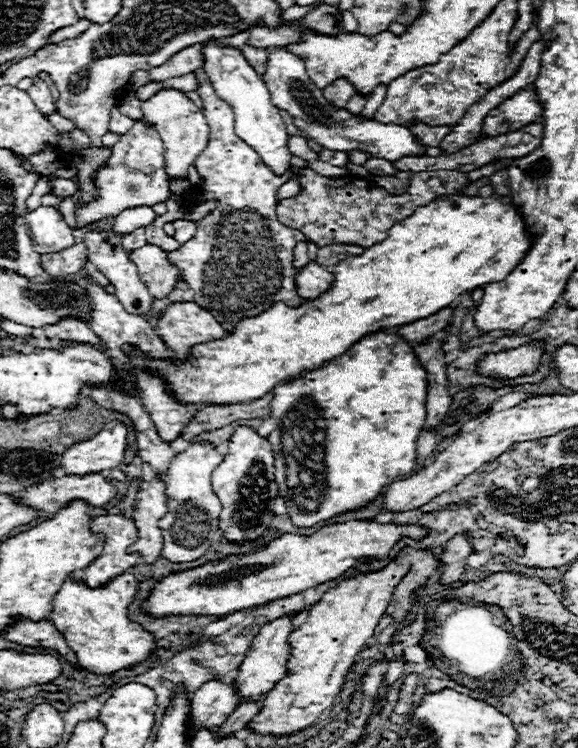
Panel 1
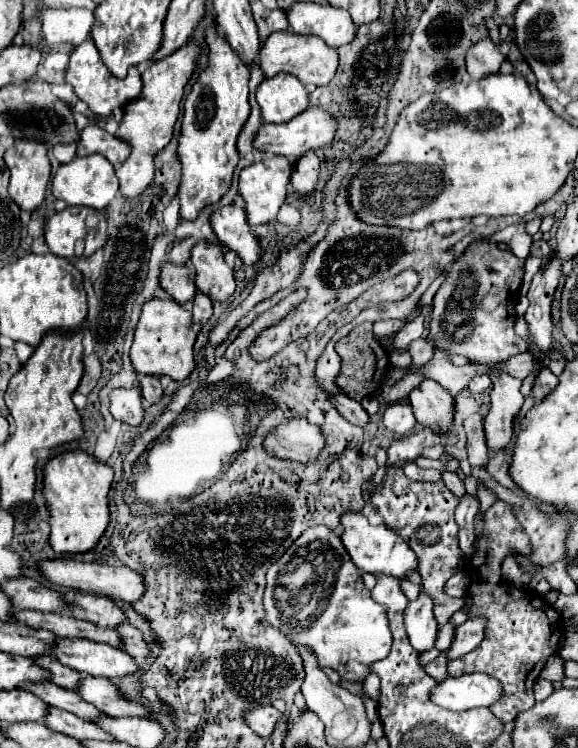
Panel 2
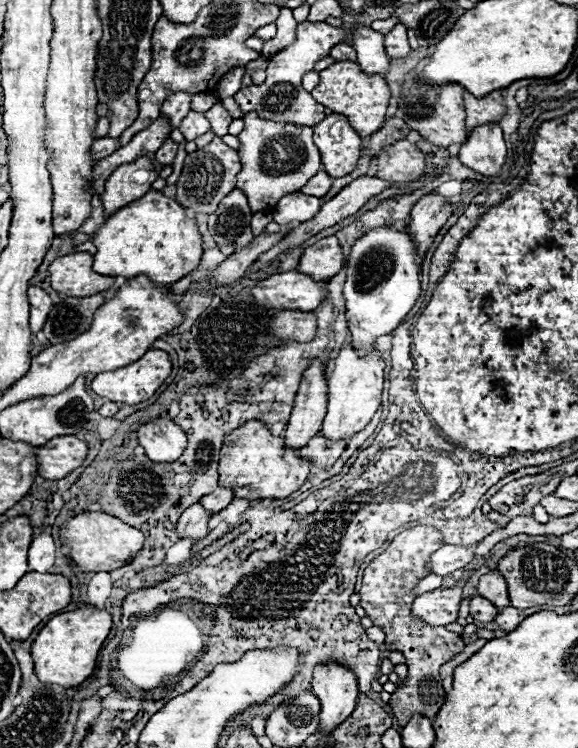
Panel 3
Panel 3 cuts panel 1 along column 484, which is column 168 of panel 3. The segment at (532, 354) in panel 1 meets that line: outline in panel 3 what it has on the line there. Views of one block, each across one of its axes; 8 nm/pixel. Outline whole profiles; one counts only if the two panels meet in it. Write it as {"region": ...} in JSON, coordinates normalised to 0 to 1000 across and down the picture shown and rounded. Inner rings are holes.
{"region":[[[256,468],[242,481],[235,481],[232,487],[170,500],[159,508],[159,521],[166,527],[173,527],[176,532],[187,532],[194,537],[208,537],[208,540],[239,540],[256,535],[260,529],[266,529],[266,524],[284,513],[284,508],[294,503],[298,495],[298,484],[291,479],[291,473],[284,468]]]}

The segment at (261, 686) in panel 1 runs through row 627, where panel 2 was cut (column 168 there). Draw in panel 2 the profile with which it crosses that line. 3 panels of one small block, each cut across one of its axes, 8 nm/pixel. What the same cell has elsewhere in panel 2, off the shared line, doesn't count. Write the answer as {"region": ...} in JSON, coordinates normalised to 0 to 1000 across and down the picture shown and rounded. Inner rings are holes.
{"region":[[[287,353],[280,356],[277,364],[277,382],[304,401],[311,409],[322,409],[336,401],[339,396],[339,382],[336,382],[336,364],[325,356],[304,356],[304,353]]]}

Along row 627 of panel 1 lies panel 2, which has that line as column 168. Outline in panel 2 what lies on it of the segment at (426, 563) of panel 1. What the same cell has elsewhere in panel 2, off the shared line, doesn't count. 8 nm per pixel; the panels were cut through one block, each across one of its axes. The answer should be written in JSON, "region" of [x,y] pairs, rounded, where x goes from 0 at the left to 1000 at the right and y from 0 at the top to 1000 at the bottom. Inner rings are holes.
{"region":[[[260,401],[249,406],[242,430],[232,444],[232,460],[225,468],[228,489],[239,500],[260,503],[294,503],[304,511],[318,511],[332,495],[339,492],[336,484],[336,457],[346,444],[346,433],[332,430],[332,417],[318,409],[304,406],[301,401]]]}

